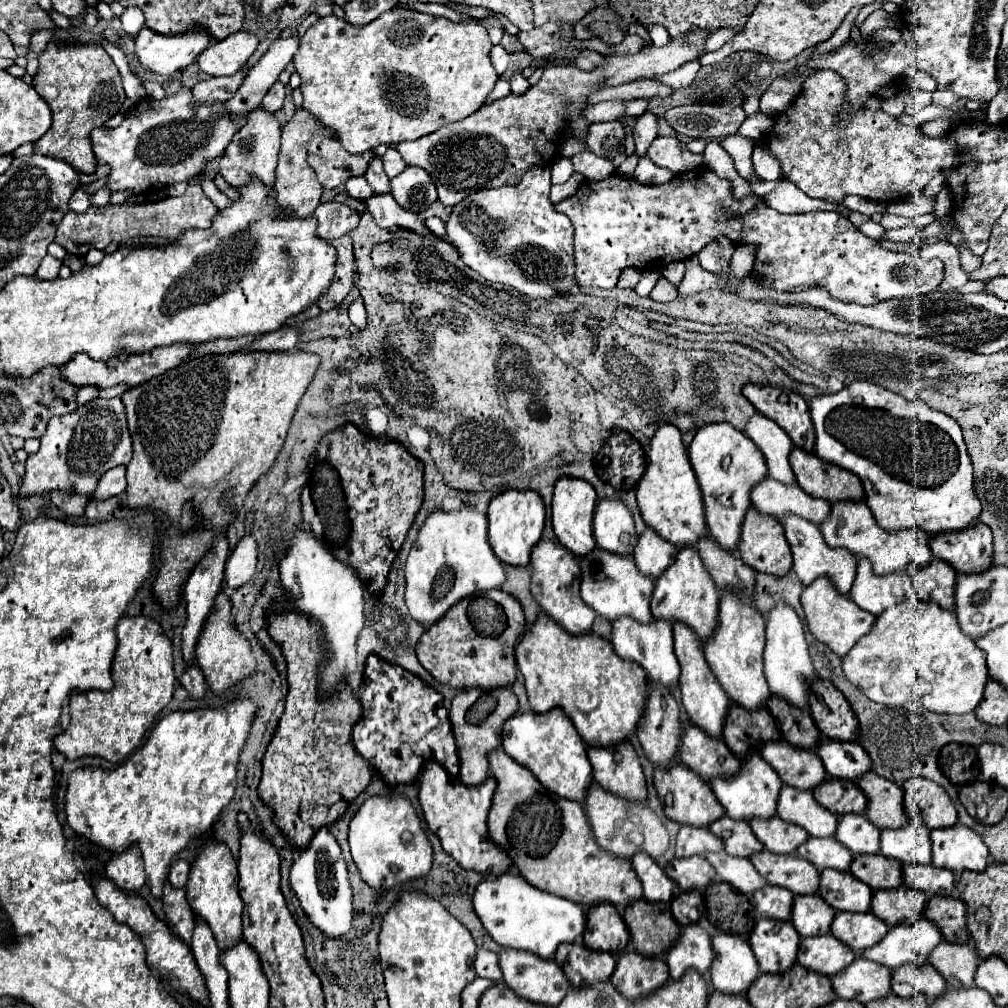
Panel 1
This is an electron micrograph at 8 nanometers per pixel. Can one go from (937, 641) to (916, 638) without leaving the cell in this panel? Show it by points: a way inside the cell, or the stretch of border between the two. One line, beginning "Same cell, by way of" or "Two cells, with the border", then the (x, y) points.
Same cell, by way of (927, 641)

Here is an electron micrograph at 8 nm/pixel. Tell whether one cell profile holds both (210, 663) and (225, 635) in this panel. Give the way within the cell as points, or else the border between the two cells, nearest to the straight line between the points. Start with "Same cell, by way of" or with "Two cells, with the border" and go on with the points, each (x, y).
Same cell, by way of (213, 647)

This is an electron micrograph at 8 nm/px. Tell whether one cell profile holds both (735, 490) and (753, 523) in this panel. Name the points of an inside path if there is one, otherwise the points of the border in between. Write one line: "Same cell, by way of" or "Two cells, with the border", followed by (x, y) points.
Two cells, with the border (737, 552), (742, 522), (747, 516), (746, 512), (748, 512), (748, 508), (751, 505)

